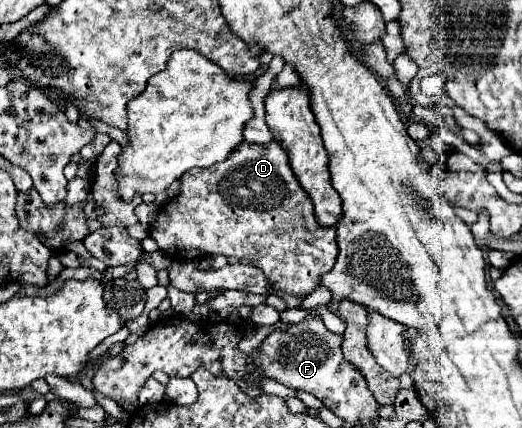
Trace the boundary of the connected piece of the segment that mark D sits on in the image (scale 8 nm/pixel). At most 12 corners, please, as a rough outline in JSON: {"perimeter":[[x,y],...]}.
{"perimeter":[[277,142],[183,174],[151,236],[311,294],[339,252]]}

